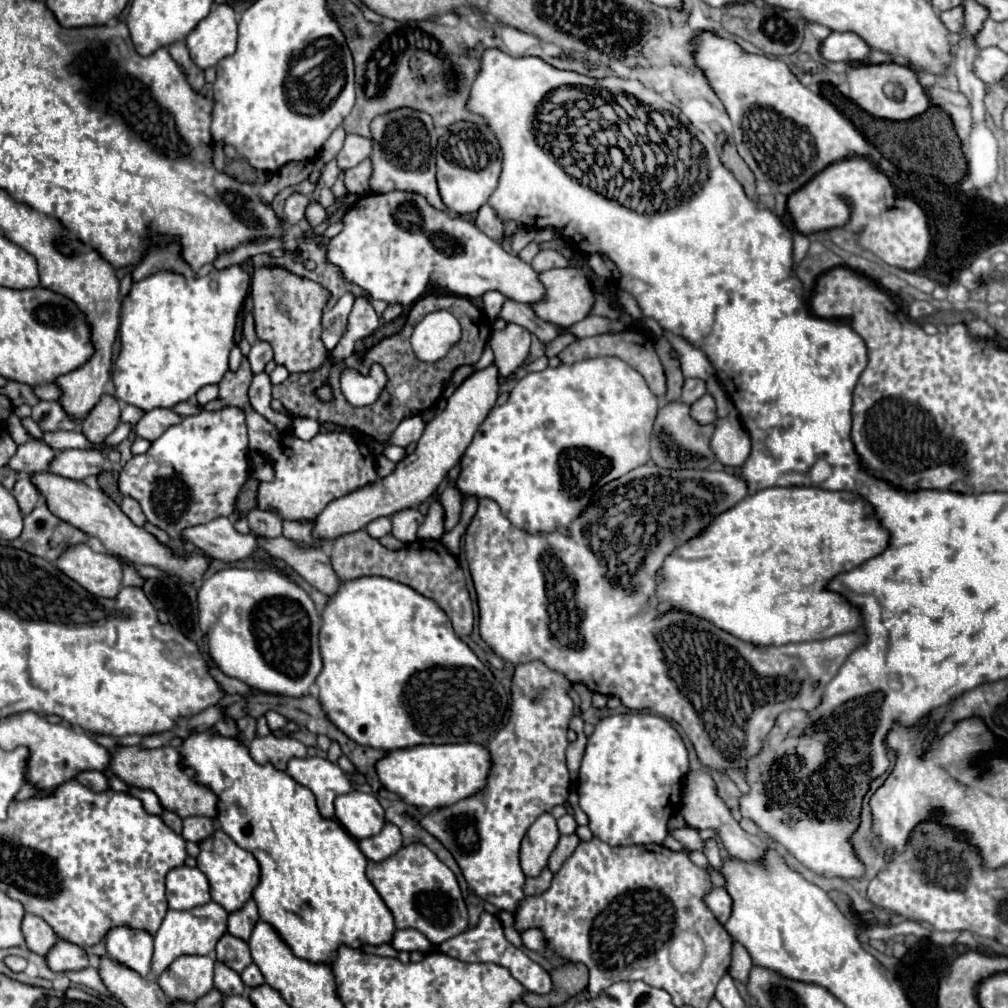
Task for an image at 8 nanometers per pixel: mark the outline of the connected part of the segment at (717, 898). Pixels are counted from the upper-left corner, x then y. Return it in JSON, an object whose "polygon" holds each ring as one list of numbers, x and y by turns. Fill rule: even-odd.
{"polygon":[[713,888,711,894,705,896,705,902,709,906,709,910,715,914,715,918,725,924,731,916,731,910,733,910,733,900,731,896,727,894,725,888]]}

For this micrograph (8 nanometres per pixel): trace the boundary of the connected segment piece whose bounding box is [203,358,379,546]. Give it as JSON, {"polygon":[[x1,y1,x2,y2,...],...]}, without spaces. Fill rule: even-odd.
{"polygon":[[243,358,241,368,237,372,227,372,221,380,221,400,213,400,205,410,219,410,223,406,237,406,247,416,247,428,249,428,249,448,265,452,273,464,275,480,271,484,261,482,259,484,259,508,277,514,283,518,283,536,291,542,297,542,301,546,327,546,333,544,333,540,315,538,313,528,319,518,319,514,325,510,325,506,341,496,347,496,359,488,365,488,369,484,379,482,377,470,375,470,375,456,361,446,351,434,347,432,329,432,329,434,317,434,313,440,303,442,295,440,289,432,275,430,273,424,269,424,261,414,257,414,249,406,247,388,251,384,251,368,247,358]]}

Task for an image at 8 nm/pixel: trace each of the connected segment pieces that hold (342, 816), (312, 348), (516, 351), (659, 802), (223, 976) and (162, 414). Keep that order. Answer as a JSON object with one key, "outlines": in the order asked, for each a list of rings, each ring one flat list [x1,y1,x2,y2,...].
{"outlines":[[[357,790,337,796,335,818,357,840,371,838,385,826,385,810,379,800,373,794]],[[261,268,253,274,251,298,255,306,253,316,257,338,271,344,273,360,289,372,321,370,327,360,327,348,321,340,321,312,329,292,319,284,297,278,281,268]],[[509,322,503,330,493,330,489,346,495,352,495,364,499,366,501,378,515,372,529,354,531,332,519,324]],[[619,714,619,716,607,716,601,722,597,722,595,732,589,736,587,750,581,762,581,772,579,772,579,806,581,810,589,816,589,828,595,838,611,844,611,846,631,846,631,844,661,844,663,838,667,836,667,820,671,814,677,810,677,804,681,802,681,782,683,776,689,772,689,760,687,760,687,748,677,734,677,730,663,718,653,716,653,714]],[[215,960,215,988,221,990,221,992,227,994,227,996,243,994,243,990,245,990,245,986,243,986,243,982,241,982,241,976,239,976,235,970,227,968,227,966,225,966,223,962,219,962,219,960]],[[155,408,151,412,145,412,143,418,137,422,135,426,135,434,153,442,157,440,167,428,179,424,183,418,179,414,175,414,173,410,167,408]]]}

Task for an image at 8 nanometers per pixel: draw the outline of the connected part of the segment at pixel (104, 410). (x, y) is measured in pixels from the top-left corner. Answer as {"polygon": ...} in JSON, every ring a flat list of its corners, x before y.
{"polygon":[[103,394,95,408,81,420,81,434,95,446,103,444,105,438,117,428,121,404,111,394]]}

